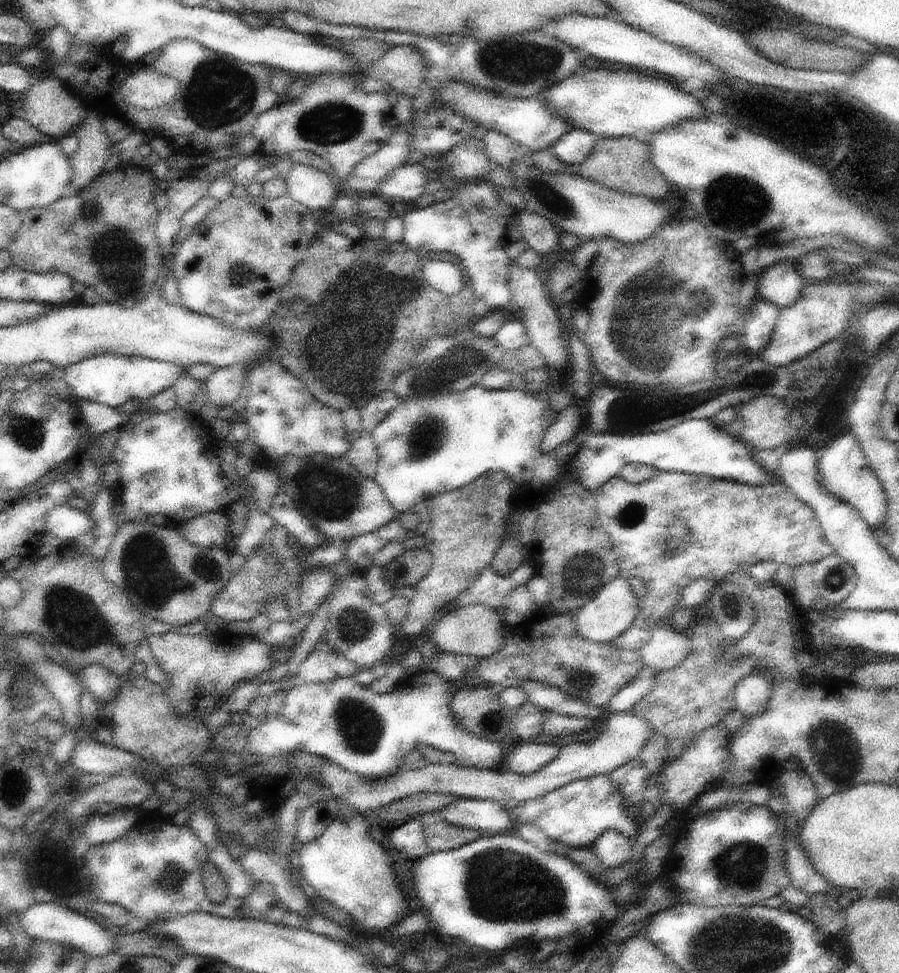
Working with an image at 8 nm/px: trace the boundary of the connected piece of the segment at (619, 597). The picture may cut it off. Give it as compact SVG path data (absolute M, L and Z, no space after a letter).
M619 575L605 584L604 588L601 588L600 592L588 601L588 604L576 611L576 630L586 640L611 642L622 636L632 626L640 612L640 607L640 600L636 598L636 592L632 590L629 580Z

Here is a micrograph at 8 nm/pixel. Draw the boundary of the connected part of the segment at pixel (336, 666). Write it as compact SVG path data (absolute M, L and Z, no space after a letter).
M322 634L316 648L310 652L300 666L298 677L301 682L326 683L340 677L354 676L360 671L356 664L338 654Z

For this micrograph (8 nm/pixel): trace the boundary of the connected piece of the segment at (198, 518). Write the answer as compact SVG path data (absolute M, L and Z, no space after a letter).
M212 511L196 515L188 522L177 524L182 536L188 538L192 544L212 548L224 548L226 552L234 553L238 548L238 538L234 538L232 524L227 511Z

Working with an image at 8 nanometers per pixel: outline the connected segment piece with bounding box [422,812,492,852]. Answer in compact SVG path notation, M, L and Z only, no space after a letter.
M439 812L422 815L422 824L430 852L450 851L474 842L483 836L490 836L490 831L462 828L448 824Z

